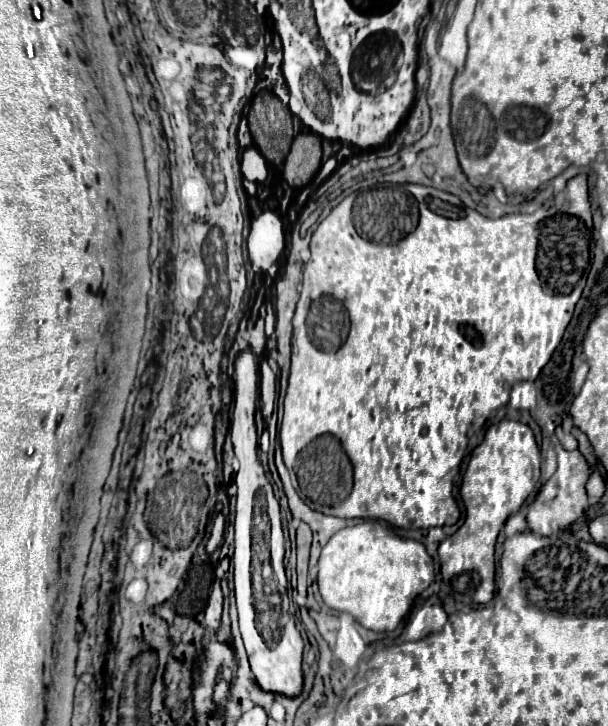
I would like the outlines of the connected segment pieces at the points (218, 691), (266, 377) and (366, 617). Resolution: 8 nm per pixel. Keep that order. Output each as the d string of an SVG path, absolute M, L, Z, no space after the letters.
M218 679L218 685L214 689L214 701L218 707L222 707L226 703L226 697L228 697L228 689L230 689L230 683L226 679Z
M268 357L260 359L260 411L264 417L272 415L276 401L276 375L268 365Z
M358 519L352 527L340 529L322 549L318 561L318 589L322 601L334 611L350 613L362 627L372 631L394 631L400 621L408 615L414 599L422 593L434 579L432 557L426 553L424 545L414 539L402 539L384 522Z

